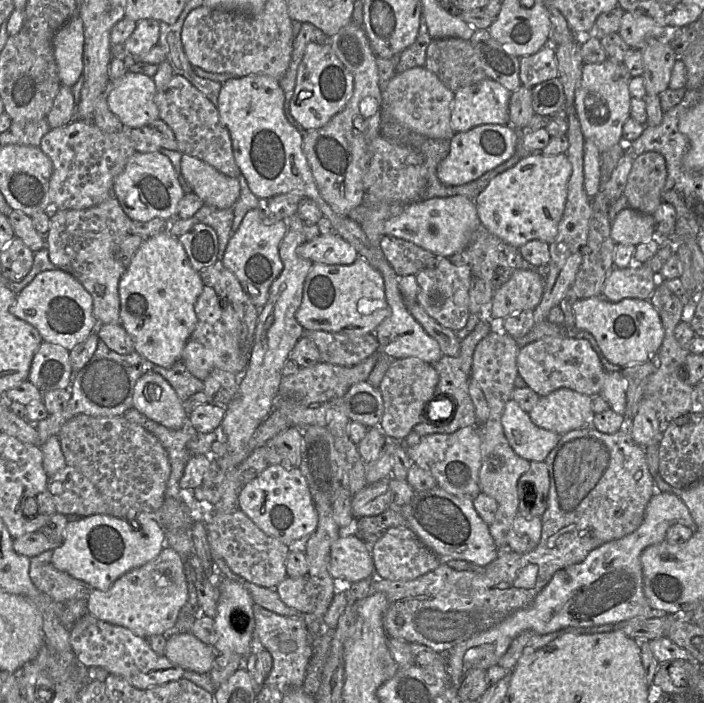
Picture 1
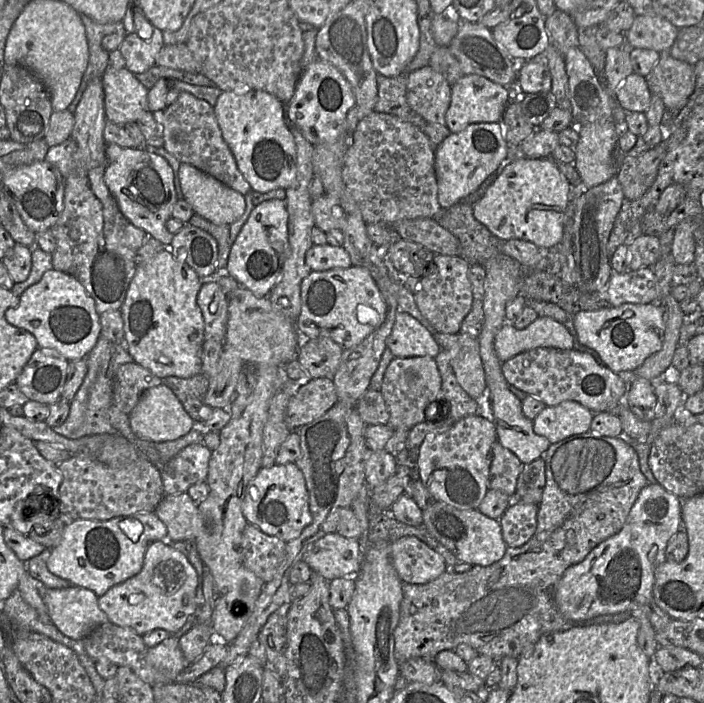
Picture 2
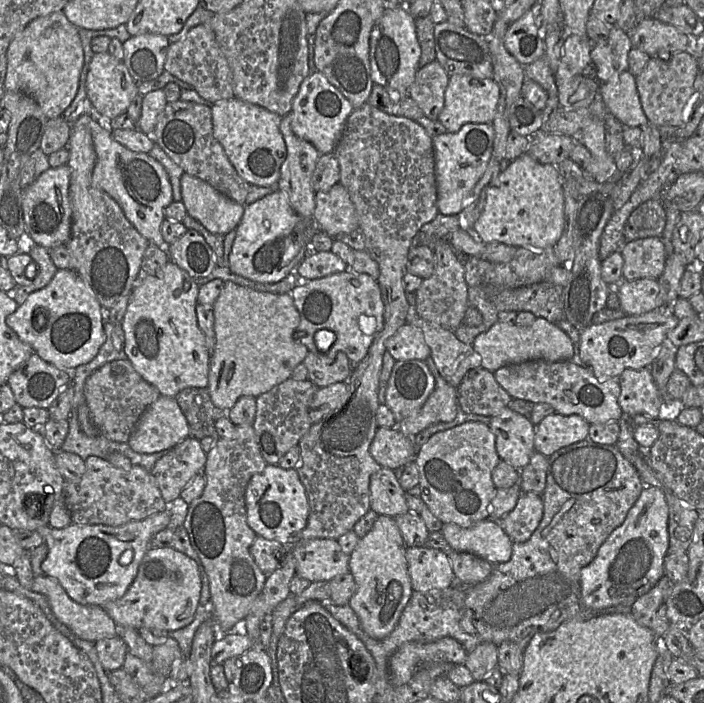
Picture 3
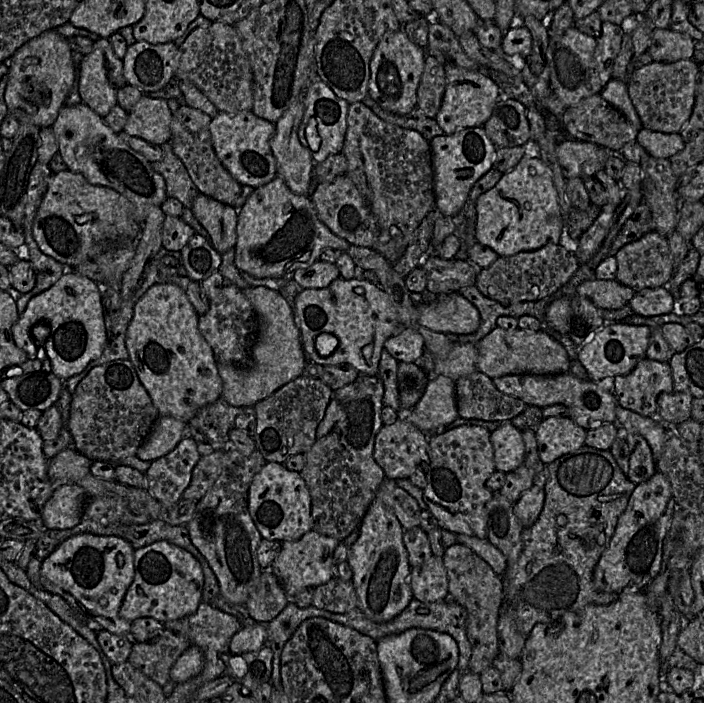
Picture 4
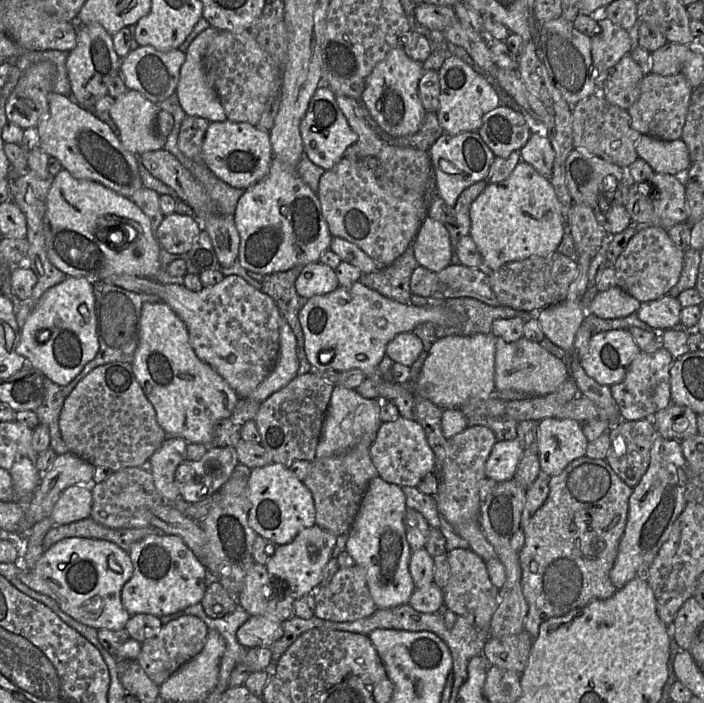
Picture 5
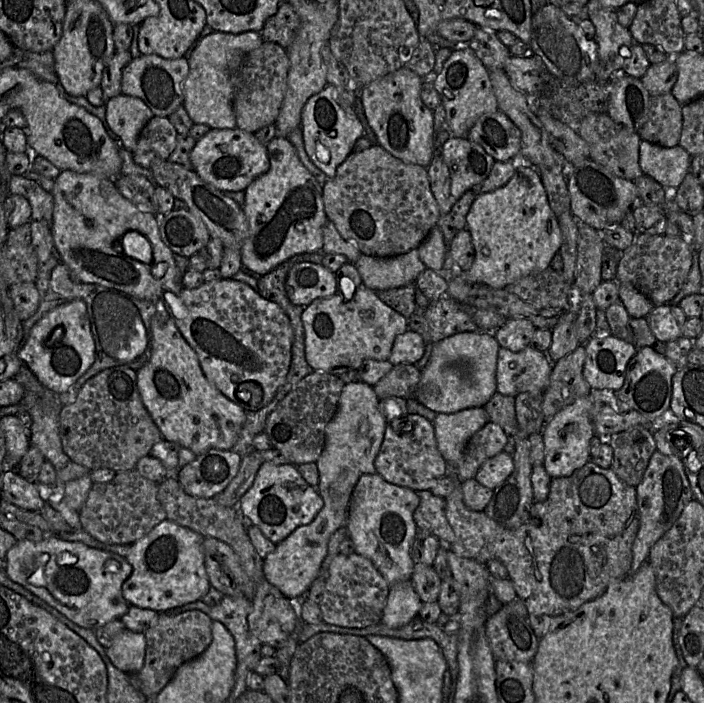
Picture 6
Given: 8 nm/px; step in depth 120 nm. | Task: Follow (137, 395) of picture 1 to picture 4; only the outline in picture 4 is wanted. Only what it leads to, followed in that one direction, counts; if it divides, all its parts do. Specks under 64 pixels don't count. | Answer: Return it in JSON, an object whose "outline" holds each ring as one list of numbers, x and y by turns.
{"outline":[[160,415,136,456,144,461,153,461,168,454,188,435,187,426,188,423,177,418]]}

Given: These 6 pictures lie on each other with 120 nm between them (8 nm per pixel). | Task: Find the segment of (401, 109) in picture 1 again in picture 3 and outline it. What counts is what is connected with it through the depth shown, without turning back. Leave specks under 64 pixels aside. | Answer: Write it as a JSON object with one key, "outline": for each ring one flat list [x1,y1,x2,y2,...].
{"outline":[[435,59,418,69,409,89,409,95,426,117,438,120,444,107,448,83,449,75]]}

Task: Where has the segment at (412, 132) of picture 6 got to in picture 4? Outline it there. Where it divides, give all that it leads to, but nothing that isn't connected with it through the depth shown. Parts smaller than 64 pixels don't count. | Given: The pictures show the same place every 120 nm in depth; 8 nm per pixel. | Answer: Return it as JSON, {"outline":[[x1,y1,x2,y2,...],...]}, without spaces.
{"outline":[[404,29,386,33,370,61,368,95,385,111,405,115,417,106,417,88,424,71,426,50,412,42]]}

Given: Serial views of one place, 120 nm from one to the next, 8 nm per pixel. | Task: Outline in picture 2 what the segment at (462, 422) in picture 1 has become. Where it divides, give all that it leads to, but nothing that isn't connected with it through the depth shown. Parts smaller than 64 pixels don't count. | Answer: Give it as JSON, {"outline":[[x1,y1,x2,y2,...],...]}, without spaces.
{"outline":[[440,350,434,359,441,376,441,389,436,400,432,402,431,413,429,407,426,410,426,420,409,429,404,445,407,450,419,449,427,434,445,431,464,417,483,416,477,401,457,382,450,353]]}

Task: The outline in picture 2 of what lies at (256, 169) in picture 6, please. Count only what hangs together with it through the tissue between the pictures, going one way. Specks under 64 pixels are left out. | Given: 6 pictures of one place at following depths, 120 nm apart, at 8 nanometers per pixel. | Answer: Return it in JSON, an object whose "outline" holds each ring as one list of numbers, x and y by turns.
{"outline":[[262,90,222,91,213,108,223,139,252,191,266,193,289,188,296,177,297,154,293,135,285,123,284,104]]}

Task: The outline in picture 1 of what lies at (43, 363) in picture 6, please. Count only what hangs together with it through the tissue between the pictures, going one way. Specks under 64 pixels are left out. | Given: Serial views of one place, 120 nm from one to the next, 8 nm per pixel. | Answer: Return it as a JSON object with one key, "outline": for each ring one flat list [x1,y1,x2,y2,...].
{"outline":[[61,269,46,270,33,279,16,297,10,313,35,327,43,341,71,351,99,326,93,314,93,299,84,286]]}

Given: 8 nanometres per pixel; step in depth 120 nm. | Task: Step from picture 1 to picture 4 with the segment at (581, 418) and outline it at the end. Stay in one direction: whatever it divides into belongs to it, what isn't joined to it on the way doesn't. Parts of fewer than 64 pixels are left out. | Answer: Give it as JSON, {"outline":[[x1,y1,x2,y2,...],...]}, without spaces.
{"outline":[[570,417,544,418,535,429,539,457,544,465,573,452,585,443,587,430]]}

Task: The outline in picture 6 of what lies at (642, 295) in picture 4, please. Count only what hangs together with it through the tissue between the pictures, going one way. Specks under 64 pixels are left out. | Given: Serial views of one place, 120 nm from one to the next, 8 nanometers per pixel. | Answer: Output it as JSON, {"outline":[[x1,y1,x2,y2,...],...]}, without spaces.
{"outline":[[662,304,655,305,646,319,656,339,666,344,682,336,687,317,679,306]]}

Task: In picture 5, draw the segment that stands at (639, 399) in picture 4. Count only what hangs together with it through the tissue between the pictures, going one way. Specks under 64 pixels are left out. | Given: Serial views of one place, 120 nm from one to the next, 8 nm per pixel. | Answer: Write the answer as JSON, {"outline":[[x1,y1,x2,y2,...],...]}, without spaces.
{"outline":[[663,347,652,353,640,352,634,358,627,368,624,379,620,383,610,386,622,420,652,419,654,414,671,404,670,368,673,361,674,358]]}

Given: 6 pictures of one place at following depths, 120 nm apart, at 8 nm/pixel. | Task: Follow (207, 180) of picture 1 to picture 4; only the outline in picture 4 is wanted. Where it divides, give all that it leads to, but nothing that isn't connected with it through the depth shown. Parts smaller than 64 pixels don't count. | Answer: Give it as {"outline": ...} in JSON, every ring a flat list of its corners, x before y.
{"outline":[[198,193,191,208,194,216,210,235,214,249,223,254,237,243,238,210,202,193]]}

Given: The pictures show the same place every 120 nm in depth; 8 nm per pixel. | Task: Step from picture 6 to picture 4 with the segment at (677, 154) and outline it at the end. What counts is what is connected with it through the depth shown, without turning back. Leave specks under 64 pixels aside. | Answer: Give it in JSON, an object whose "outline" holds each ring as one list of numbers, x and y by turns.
{"outline":[[642,128,637,135,637,142,650,156,669,159,684,148,681,133,662,133]]}

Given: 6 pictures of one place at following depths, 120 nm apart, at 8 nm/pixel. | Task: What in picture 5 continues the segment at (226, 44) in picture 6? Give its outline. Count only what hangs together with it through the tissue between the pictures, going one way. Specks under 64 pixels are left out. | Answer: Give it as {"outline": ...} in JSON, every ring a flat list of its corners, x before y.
{"outline":[[209,27,208,29,201,32,188,46,185,52,185,61,180,68,180,75,178,84,176,87,176,94,178,96,180,105,185,113,189,116,198,116,207,119,209,122,216,122,216,121,225,121,227,116,225,114,224,108,219,100,219,97,213,88,210,79,206,73,205,66,204,66,204,53,205,50,210,43,210,41,218,34,219,31,225,30,217,30,216,28]]}

